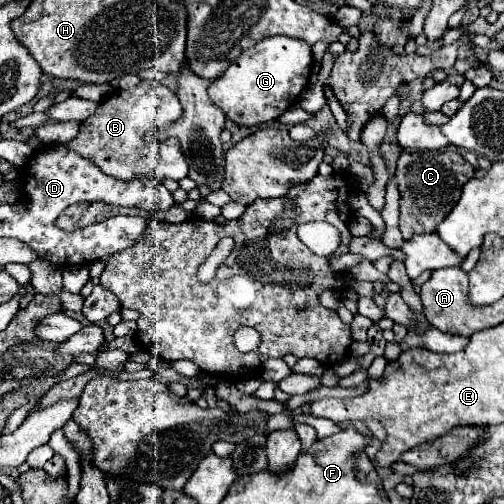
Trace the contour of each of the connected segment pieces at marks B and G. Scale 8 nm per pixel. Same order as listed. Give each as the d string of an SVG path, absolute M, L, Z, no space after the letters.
M142 80L138 86L116 92L108 96L96 114L92 114L86 122L80 124L80 134L70 140L70 148L86 158L94 158L94 164L118 180L132 178L172 178L180 180L188 176L188 164L180 150L180 142L176 138L156 140L154 132L162 130L166 124L176 122L182 114L180 100L174 92L170 92L164 84L152 84L152 80Z
M272 36L256 46L244 50L238 60L212 82L208 88L210 98L220 106L226 116L236 124L264 124L274 122L288 108L292 108L306 88L312 72L312 48L300 38L290 36Z

